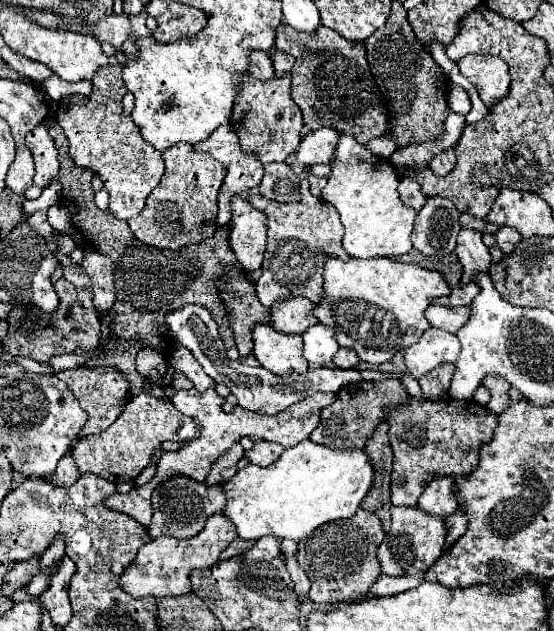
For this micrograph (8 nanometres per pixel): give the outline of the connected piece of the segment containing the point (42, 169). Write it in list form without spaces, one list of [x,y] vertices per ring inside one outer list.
[[[39,124],[25,136],[25,144],[29,146],[33,160],[35,160],[35,178],[33,182],[41,188],[45,188],[59,172],[59,160],[57,160],[57,148],[53,138],[47,132],[45,124]]]

